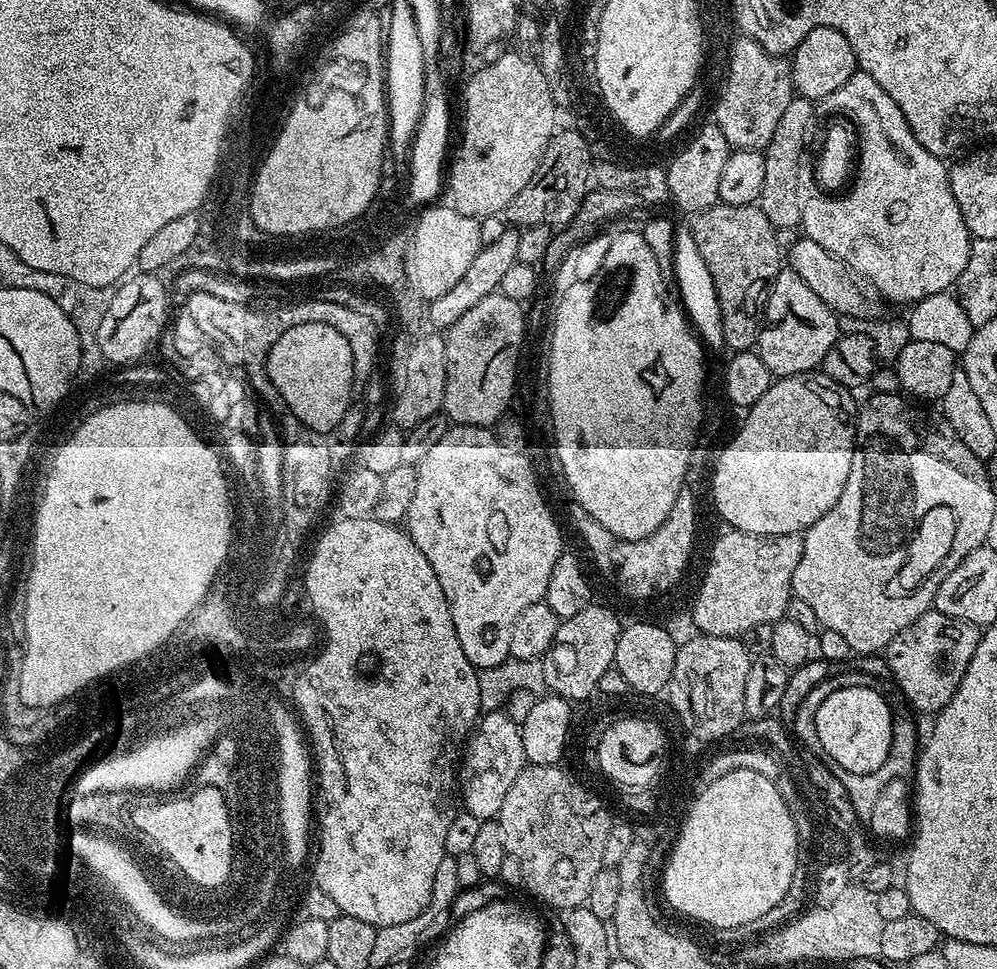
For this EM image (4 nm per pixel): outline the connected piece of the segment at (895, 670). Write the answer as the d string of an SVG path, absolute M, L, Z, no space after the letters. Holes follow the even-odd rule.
M935 610L923 612L905 632L898 633L898 635L889 642L886 649L887 671L892 671L892 676L896 679L896 684L900 687L901 694L904 695L918 711L939 714L939 712L948 705L950 698L954 698L954 694L956 693L954 686L959 686L958 678L964 677L960 673L960 670L967 670L970 666L970 658L974 658L974 650L978 650L978 642L980 641L981 635L981 629L970 622L962 622L958 618L950 618L946 614ZM942 654L958 654L958 656L950 656L950 658L958 658L958 660L956 660L958 666L954 666L954 668L958 668L956 672L954 672L954 668L950 670L950 668L944 666L942 658L948 658L948 656L942 656Z

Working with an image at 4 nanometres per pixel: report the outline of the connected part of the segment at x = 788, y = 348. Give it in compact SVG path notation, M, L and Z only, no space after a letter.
M782 270L772 281L762 308L762 320L768 325L759 329L754 348L776 378L803 376L811 373L811 368L819 369L840 335L836 313L791 270Z

